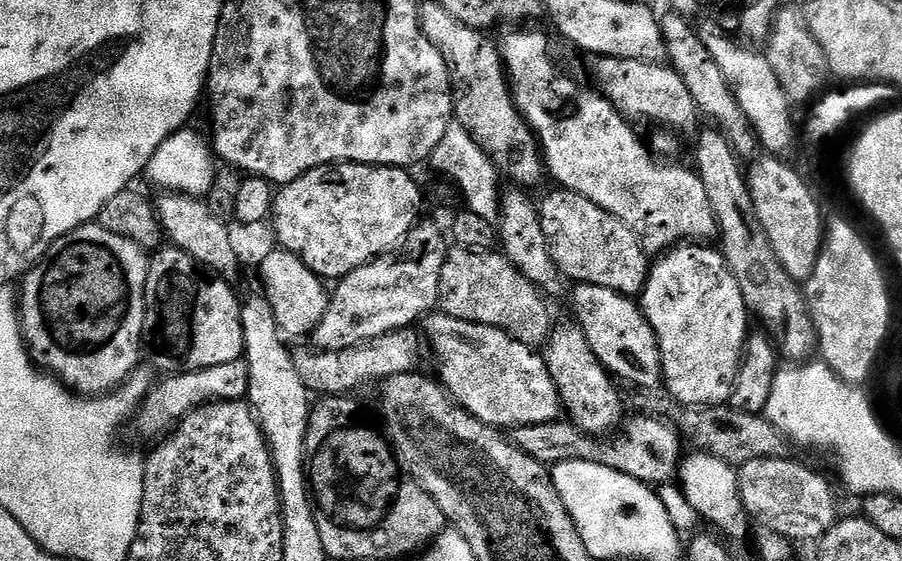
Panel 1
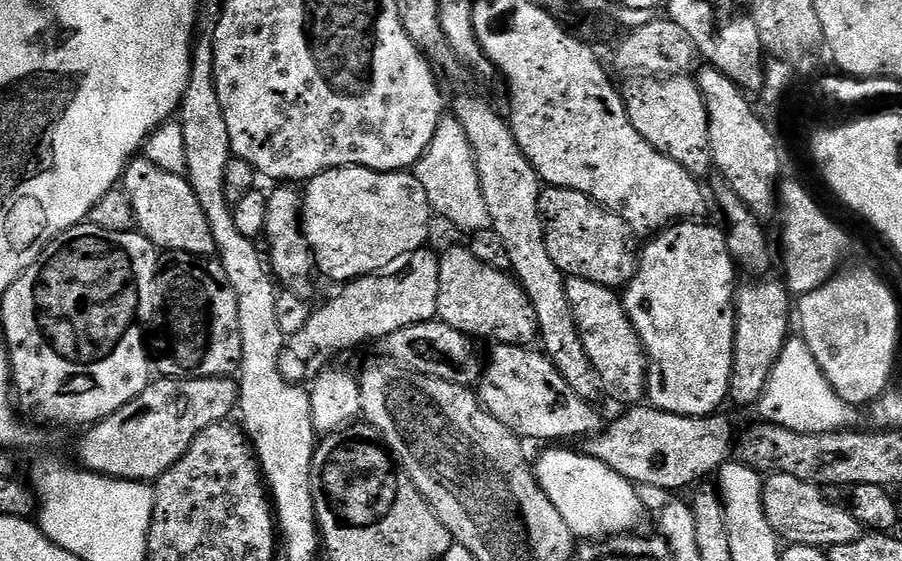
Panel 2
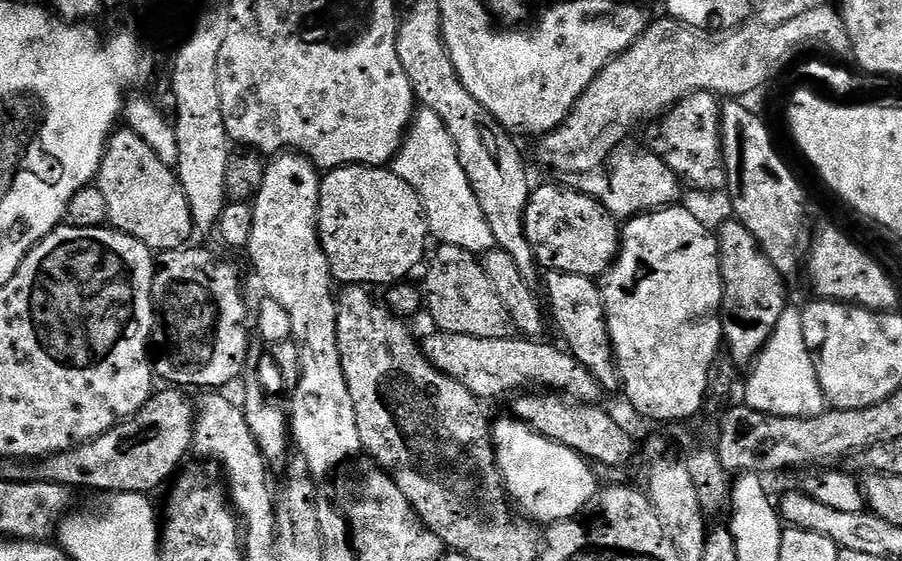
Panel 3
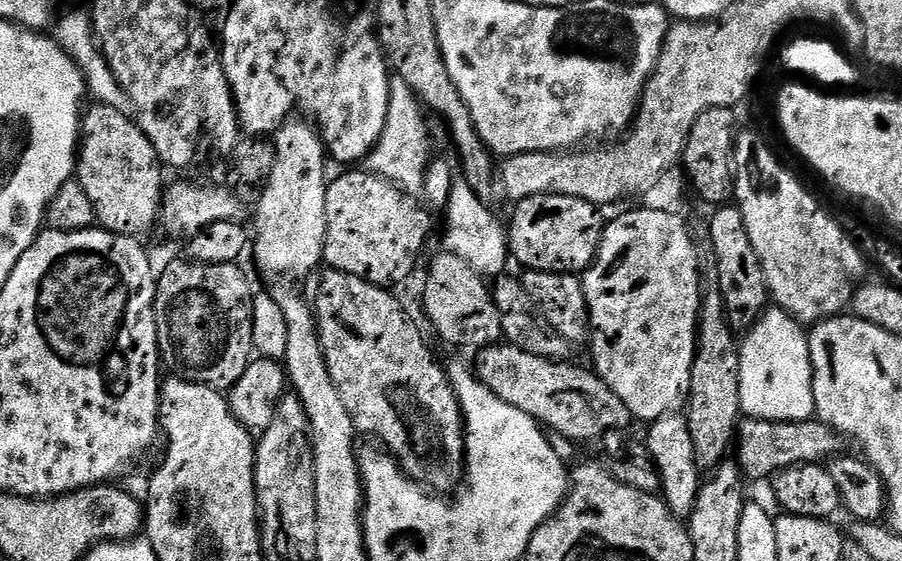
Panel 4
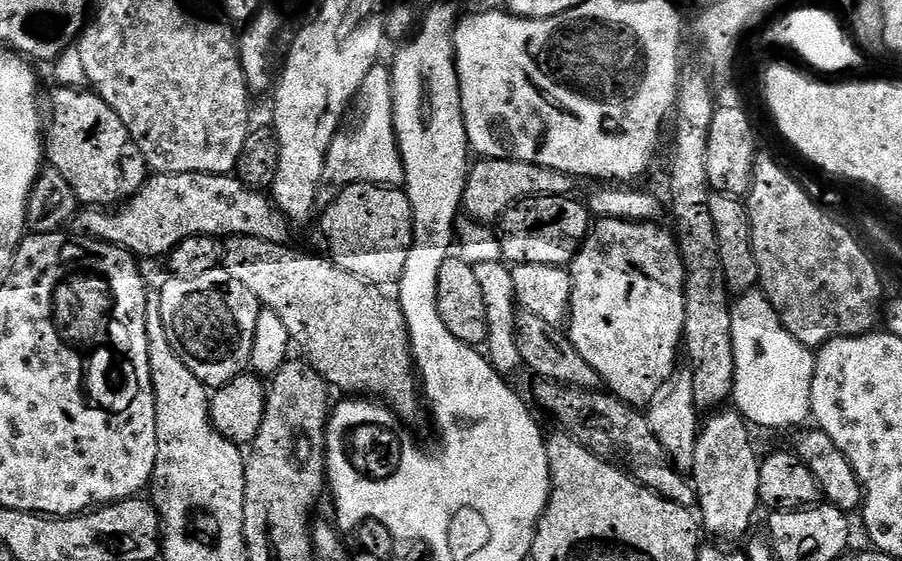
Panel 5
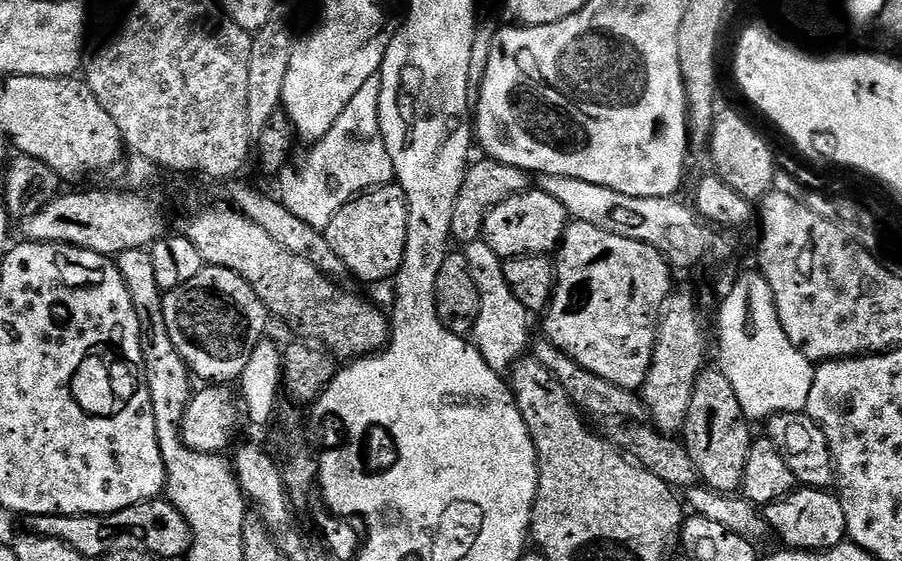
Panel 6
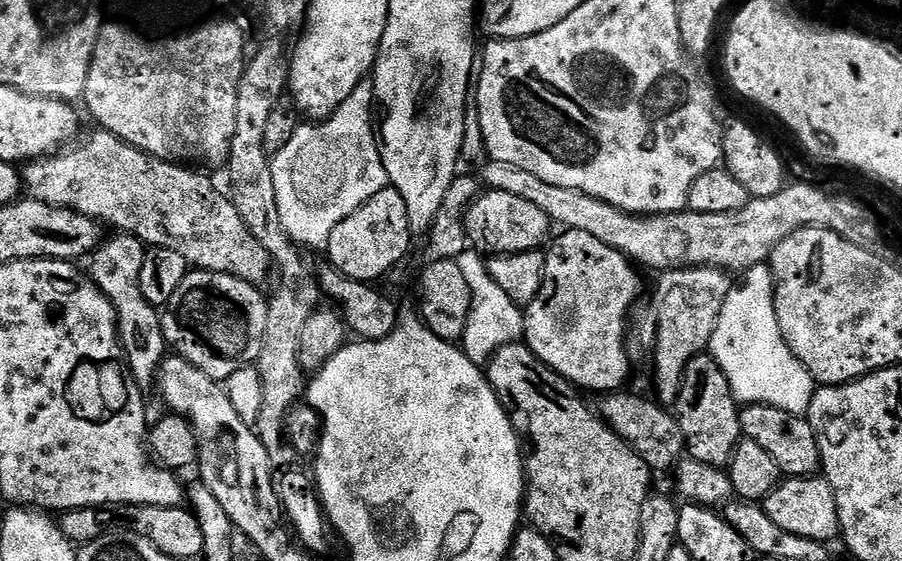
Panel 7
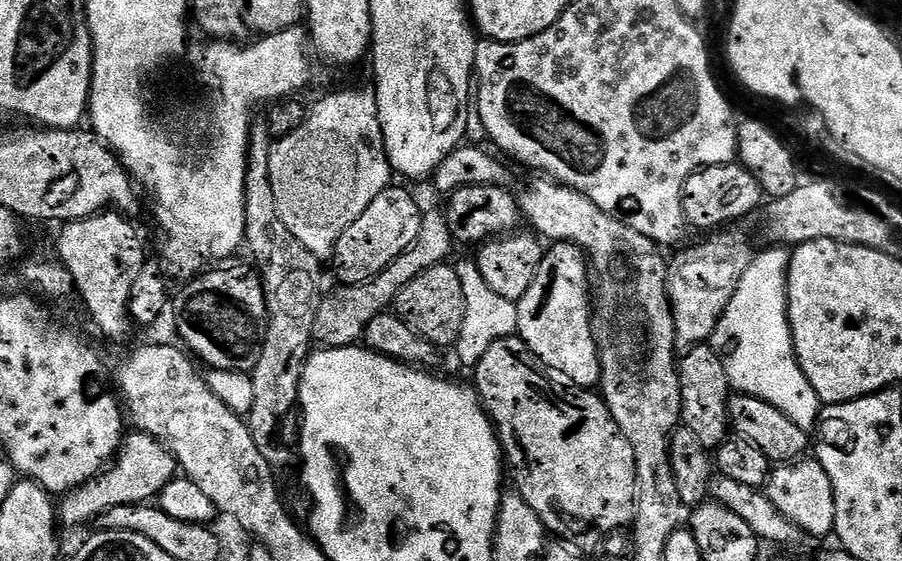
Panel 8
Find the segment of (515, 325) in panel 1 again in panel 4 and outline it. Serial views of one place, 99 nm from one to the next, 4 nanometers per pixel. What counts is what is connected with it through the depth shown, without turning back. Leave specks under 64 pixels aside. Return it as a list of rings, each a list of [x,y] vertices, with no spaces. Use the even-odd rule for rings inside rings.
[[[447,250],[441,252],[441,256],[433,258],[432,265],[428,268],[428,281],[424,284],[424,312],[432,319],[437,334],[456,348],[479,350],[489,348],[491,344],[501,343],[504,334],[502,318],[498,314],[498,306],[494,302],[492,289],[486,283],[485,277],[480,276],[465,260],[458,258],[453,252]]]

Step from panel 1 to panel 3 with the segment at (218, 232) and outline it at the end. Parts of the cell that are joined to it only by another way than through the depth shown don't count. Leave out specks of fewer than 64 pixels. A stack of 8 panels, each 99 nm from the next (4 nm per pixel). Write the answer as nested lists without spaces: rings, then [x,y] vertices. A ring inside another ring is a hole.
[[[121,127],[109,136],[94,184],[106,198],[108,224],[117,232],[138,237],[153,253],[185,247],[191,241],[188,239],[194,236],[190,202],[186,202],[173,165],[162,162],[162,158],[158,158],[131,128]]]

